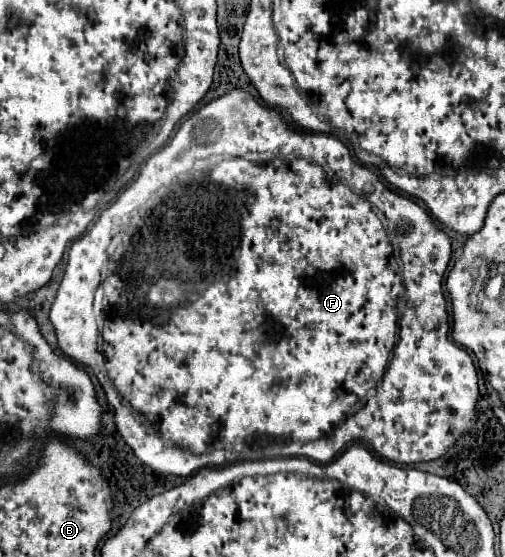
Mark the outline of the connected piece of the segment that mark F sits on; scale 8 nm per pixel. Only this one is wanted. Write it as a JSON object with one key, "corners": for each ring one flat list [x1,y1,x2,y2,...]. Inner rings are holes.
{"corners":[[233,90,233,92,229,92,229,94,221,96,221,98,217,98,217,100,209,102,209,104,205,104,203,108,199,108,199,112,197,112,195,116,187,118,187,120,185,120,185,122,179,126,177,134,175,134,175,136,173,136,173,138,171,138,171,140,169,140,169,142,167,142,163,148,159,148,159,150,157,150,157,152,155,152,155,154,153,154,153,156,151,156,151,158,149,158,149,160,143,164,143,168,141,168,139,176,135,178,135,192,139,192,139,204,147,202,147,198,149,198,149,196,151,196,155,190,159,190,161,186,163,186,163,188,161,188,159,192,155,192,155,194,149,198,149,202,147,202,147,204,141,208,141,218,139,218,139,220,141,220,141,224,139,224,139,220,135,222,135,216,133,216,133,214,129,216,129,218,133,218,131,222,123,220,123,216,127,216,127,208,131,208,131,204,127,204,127,200,131,200,131,192,123,190,123,192,119,194,119,198,117,198,117,200,115,200,115,202,109,206,109,208,105,208,105,210,101,212,101,216,99,216,97,224,93,224,93,228,91,228,87,234,83,234,79,240,75,240,75,242,73,242,73,246,71,246,71,250,69,250,69,262,67,262,67,268,65,268,65,276,63,276,63,280,61,280,61,286,59,286,57,298,55,298,53,306,51,306,51,324,55,326,55,332,57,332,57,340,59,340,59,346,61,346,61,350,63,350,63,352,65,352,65,354,67,354,71,360,75,360,75,362,85,362,85,366,89,366,89,368,95,372,95,376,99,378,99,382,101,382,101,386,103,386,103,390,105,390,105,394,107,394,109,406,111,406,111,408,113,408,113,412,115,412,115,424,117,424,117,430,119,430,119,434,125,438,125,442,127,442,127,444,133,448,135,456,137,456,137,458,139,458,143,464,147,464,149,468,153,468,153,470,155,470,155,472,159,472,159,474,191,476,191,474,195,474,197,470,201,470,201,468,207,468,211,462,215,462,215,464,211,464,211,466,223,466,223,464,231,464,231,460,216,460,216,452,213,451,216,451,217,448,235,450,235,452,231,452,231,456,235,456,235,458,241,458,241,460,263,460,263,458,275,458,275,456,305,456,305,458,309,458,309,460,313,460,313,462,327,464,327,462,331,462,331,460,333,460,333,456,337,456,341,450,345,450,345,448,347,448,349,444,353,444,353,442,363,442,363,444,371,446,371,450,373,450,377,456,381,456,381,458,385,458,385,460,389,460,389,462,395,462,395,464,417,464,417,462,429,462,429,460,437,460,439,456,443,456,443,454,449,450,449,446,451,446,451,444,453,444,453,442,455,442,455,440,457,440,457,438,459,438,459,436,461,436,461,434,463,434,463,432,465,432,465,430,467,430,467,428,469,428,469,426,471,426,471,424,477,420,477,416,475,416,475,406,477,406,477,398,479,398,479,388,477,388,477,372,475,372,473,360,471,360,471,356,469,356,469,354,467,354,467,352,465,352,461,346,455,346,455,344,453,344,453,342,449,342,449,338,447,338,447,332,449,332,449,322,447,322,447,308,445,308,445,298,443,298,443,288,441,288,441,284,443,284,443,276,445,276,445,270,447,270,447,266,449,266,449,260,451,260,451,240,449,240,449,236,447,236,443,230,439,230,439,228,437,228,437,226,431,222,429,214,427,214,427,212,425,212,421,206,417,206,417,204,415,204,411,198,403,198,403,196,399,196,399,194,391,192,391,190,389,190,389,188,387,188,387,186,385,186,385,184,379,180,379,176,377,176,377,174,375,174,371,168,364,166,366,165,355,162,351,156,350,150,345,144,343,144,343,142,341,142,341,140,339,140,338,137,327,136,327,134,309,134,309,132,299,132,299,130,291,128,289,124,285,124,285,122,283,122,283,118,281,118,281,116,279,116,275,110,269,110,269,108,261,106,261,104,259,104,259,102,257,102,257,100,255,100,255,98,253,98,249,92,245,92,245,90],[247,152,271,152,271,154,285,154,285,156,295,156,295,160,291,160,291,158,285,158,285,156,283,156,283,158,279,158,279,156,277,156,275,160,263,160,261,156,247,156,247,158,243,158,243,164,241,164,241,168,233,168,233,176,231,176,231,180,229,180,227,184,225,184,225,182,223,182,223,184,217,184,217,182,213,182,213,180,211,180,211,176,209,176,209,174,199,174,199,176,193,176,193,178,189,176,189,180,191,180,191,182,169,186,171,182,177,182,177,180,179,180,179,176,183,176,183,174,187,174,189,170,193,170,193,166,195,166,195,162,197,162,197,160,209,160,209,158,215,158,215,160,225,160,225,158,241,158,241,156,245,156],[359,194,367,194,371,204,369,204,367,200,363,200],[123,224,133,224,133,226,135,226,135,230,133,230,133,234,131,234,131,238,129,238,129,246,125,246,125,252,123,252,123,256,119,258,119,262,117,262,117,268,115,268,115,276,117,276,117,278,119,278,119,282,121,282,121,296,119,296,119,304,113,304,113,306,111,306,111,310,107,312,107,315,103,313,103,315,99,318,96,316,93,310,93,296,95,296,95,290,97,290,97,286,101,284,101,266,105,264,105,260,103,260,103,248,107,248,107,244,111,242,111,238,113,238,117,232,121,232],[399,250,401,250,401,260,403,260,403,282,401,282,401,268,399,268],[401,299,405,299,407,304,406,306,397,306,397,302,399,302],[99,332,102,339,103,354,105,354,105,368,107,368,107,374,109,374,109,378,113,380,113,384,117,386,117,390,119,390,119,392,115,390,115,386,111,384,111,380,109,380,109,378,103,374,103,370,101,370,101,368,99,368,99,364,97,364,97,354,99,354,97,340,99,340],[119,394,121,394,121,398,125,398,125,400,127,400,127,404,131,404,131,408,133,408,135,412,131,412,131,408,127,408,127,404,123,404,123,400,119,400]]}

